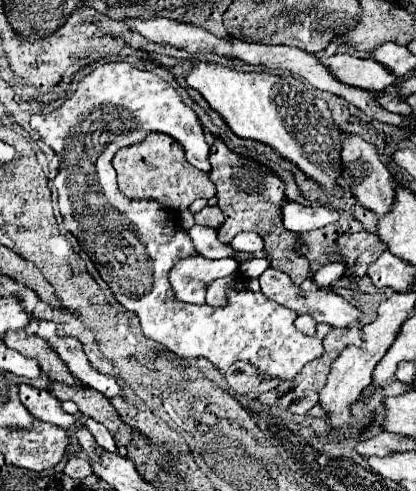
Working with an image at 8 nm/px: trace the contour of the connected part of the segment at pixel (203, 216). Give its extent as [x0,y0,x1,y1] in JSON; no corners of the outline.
[194,206,224,229]

